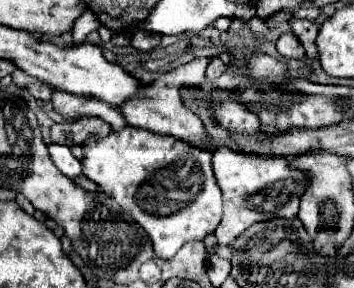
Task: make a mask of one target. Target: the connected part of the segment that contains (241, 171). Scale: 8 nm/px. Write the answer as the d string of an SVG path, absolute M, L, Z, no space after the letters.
M219 147L213 155L213 171L223 191L223 219L215 229L219 245L231 245L247 227L267 219L293 219L299 211L299 199L307 189L305 171L291 167L287 157L247 155L229 147Z

